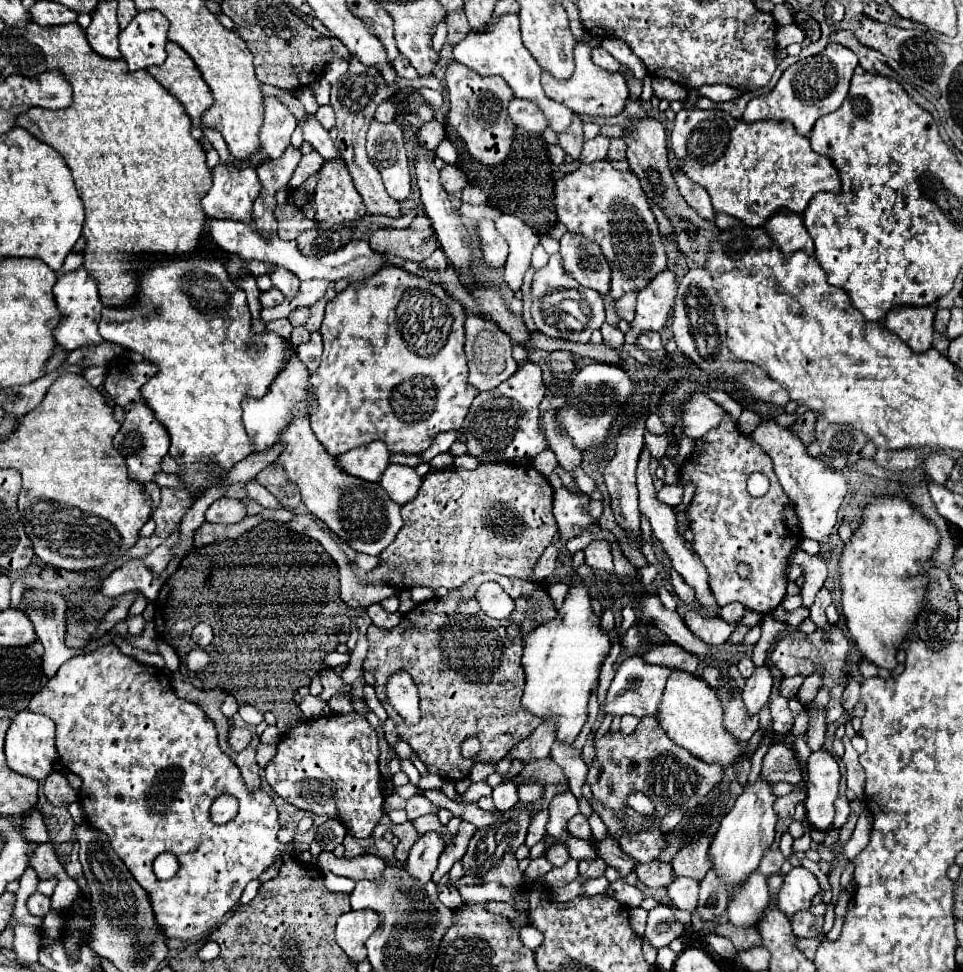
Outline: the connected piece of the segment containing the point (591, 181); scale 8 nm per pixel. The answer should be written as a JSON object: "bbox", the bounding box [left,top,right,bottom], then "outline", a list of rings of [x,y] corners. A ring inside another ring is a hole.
{"bbox":[555,159,667,297],"outline":[[[607,159],[595,163],[581,163],[581,167],[555,183],[555,209],[559,223],[563,223],[569,231],[581,231],[587,239],[601,245],[609,265],[611,265],[611,297],[621,297],[627,291],[641,291],[647,283],[665,269],[667,257],[663,251],[663,239],[657,231],[657,221],[651,213],[649,201],[639,185],[639,179],[631,171],[615,169]]]}

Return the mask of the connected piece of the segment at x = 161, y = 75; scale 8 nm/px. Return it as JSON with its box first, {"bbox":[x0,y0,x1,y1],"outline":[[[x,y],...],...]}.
{"bbox":[147,41,213,127],"outline":[[[169,41],[165,63],[161,67],[149,67],[147,71],[183,103],[193,125],[201,127],[201,113],[213,105],[213,95],[193,59]]]}

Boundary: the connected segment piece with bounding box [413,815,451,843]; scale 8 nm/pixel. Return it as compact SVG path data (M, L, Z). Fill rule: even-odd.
M425 815L425 817L419 817L419 819L413 821L413 825L415 825L415 829L417 829L419 833L429 833L429 831L441 833L443 839L445 839L445 843L449 843L449 839L451 839L449 829L437 819L437 815Z

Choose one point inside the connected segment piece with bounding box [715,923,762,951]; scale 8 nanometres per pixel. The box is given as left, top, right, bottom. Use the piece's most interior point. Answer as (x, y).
(743, 939)

